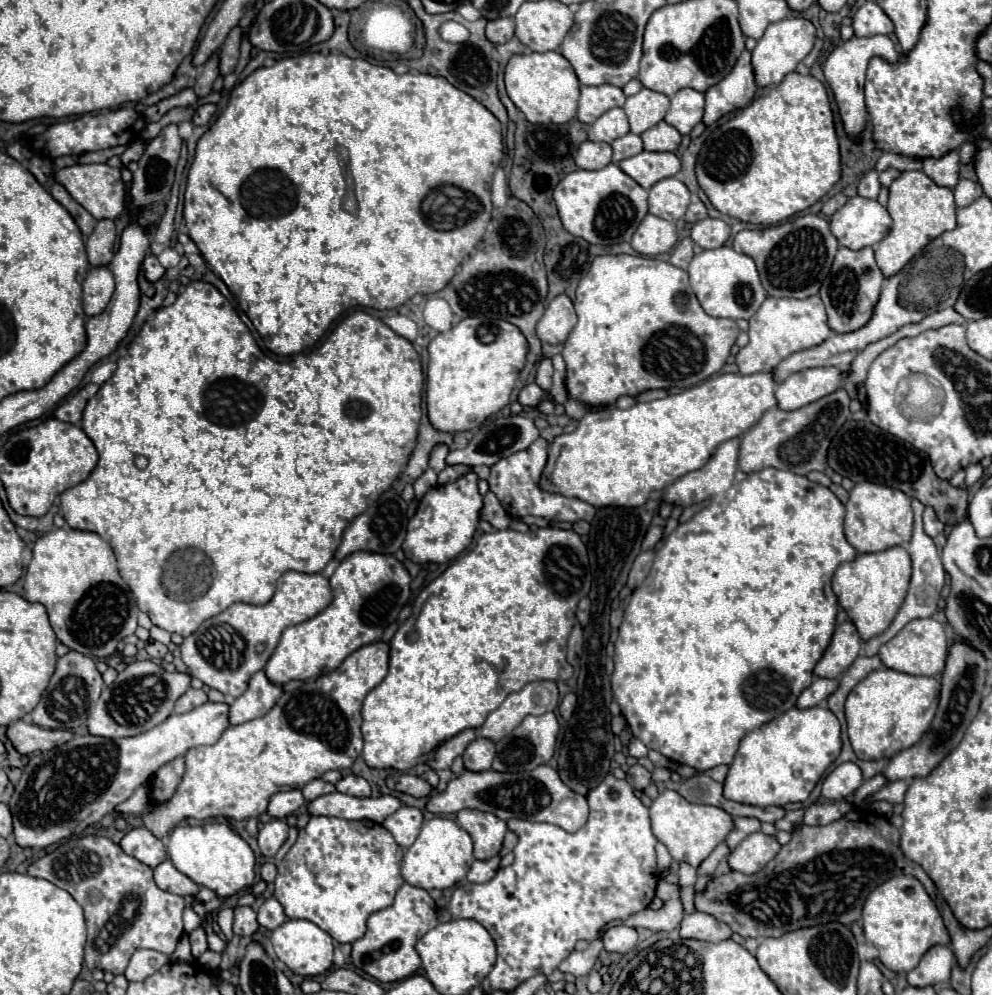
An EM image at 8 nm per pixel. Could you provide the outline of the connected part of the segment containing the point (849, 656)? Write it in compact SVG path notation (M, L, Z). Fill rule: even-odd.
M851 620L837 626L829 648L815 666L815 674L821 678L839 678L859 656L861 636Z

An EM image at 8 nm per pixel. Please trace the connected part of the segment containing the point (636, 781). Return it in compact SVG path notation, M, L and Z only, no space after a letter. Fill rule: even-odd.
M639 764L631 766L631 768L627 770L627 774L631 776L631 784L633 784L633 788L639 790L639 792L643 792L643 790L651 784L651 774L649 774L643 766L639 766Z

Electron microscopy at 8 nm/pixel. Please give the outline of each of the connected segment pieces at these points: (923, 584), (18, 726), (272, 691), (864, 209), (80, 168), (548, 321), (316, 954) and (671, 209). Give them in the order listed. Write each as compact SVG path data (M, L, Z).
M913 500L913 514L915 514L913 538L911 538L911 540L907 542L907 546L905 546L907 552L909 552L909 556L911 556L911 562L913 562L913 576L911 576L909 592L907 592L907 596L905 596L905 602L903 602L901 610L897 612L895 620L891 622L891 626L889 626L883 634L879 634L879 636L875 636L875 638L871 638L871 640L865 642L865 656L875 656L875 654L879 652L879 646L883 646L885 642L889 642L907 622L917 620L917 618L929 618L929 616L933 616L935 610L937 610L939 592L941 592L943 586L945 586L945 584L941 584L941 572L945 572L945 570L943 570L943 564L941 564L939 554L937 554L937 546L935 546L933 538L923 532L923 522L921 522L923 510L925 510L925 506L923 506L919 500Z
M17 720L9 724L7 730L9 740L15 744L19 754L31 754L35 750L53 750L73 738L73 732L69 730L49 730L35 724L25 724L23 720Z
M263 670L257 672L249 680L247 692L231 702L231 710L229 710L231 724L243 724L257 716L263 716L265 712L269 712L269 708L273 708L273 704L281 694L283 688L279 684L273 684Z
M853 196L831 218L831 232L839 244L851 250L873 246L885 238L891 228L889 212L877 202Z
M75 164L63 170L57 170L55 180L65 184L67 192L97 220L111 218L115 220L125 210L125 182L121 178L121 169L111 168L107 164Z
M561 294L551 300L543 318L539 320L537 336L541 342L557 346L567 340L575 324L577 324L577 314L575 314L573 302L565 294Z
M287 920L271 932L271 944L281 962L285 962L295 974L311 978L325 974L333 964L333 938L309 920Z
M663 178L647 190L647 212L663 220L679 220L689 206L689 190L677 178Z

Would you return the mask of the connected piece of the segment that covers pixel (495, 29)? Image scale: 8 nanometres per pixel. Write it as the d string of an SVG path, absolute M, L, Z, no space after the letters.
M497 18L497 20L489 20L487 22L487 38L493 44L505 44L513 38L515 34L515 22L513 18Z

